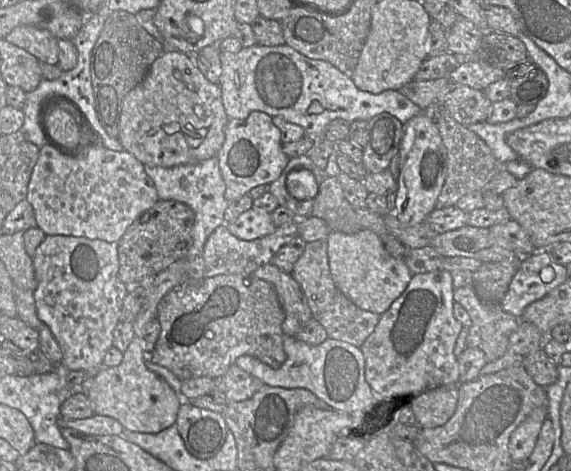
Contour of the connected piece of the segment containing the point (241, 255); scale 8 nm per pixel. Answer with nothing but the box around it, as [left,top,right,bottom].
[202,219,300,278]

